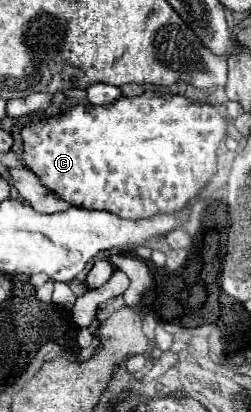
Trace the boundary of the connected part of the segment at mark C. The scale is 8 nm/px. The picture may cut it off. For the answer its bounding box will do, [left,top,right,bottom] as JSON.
[22,92,228,220]

